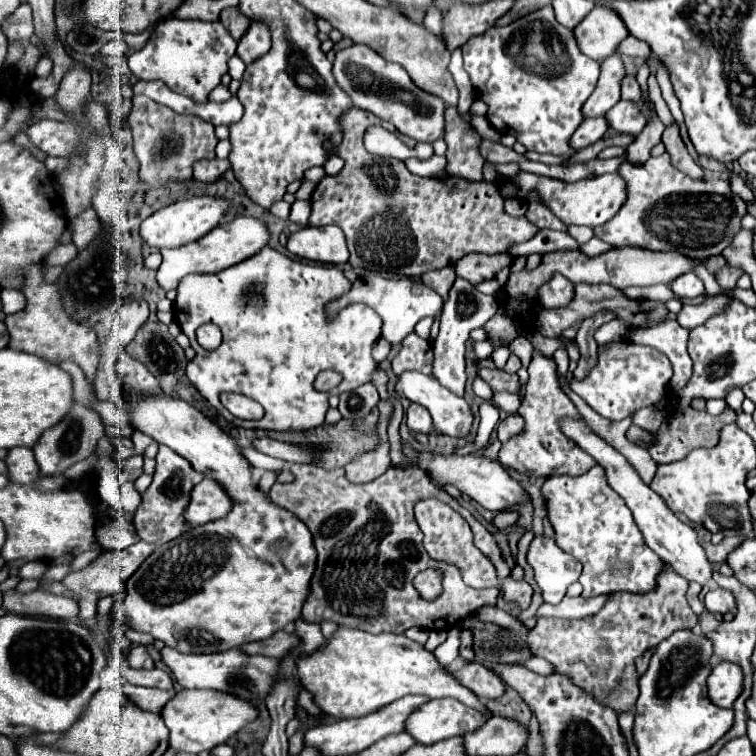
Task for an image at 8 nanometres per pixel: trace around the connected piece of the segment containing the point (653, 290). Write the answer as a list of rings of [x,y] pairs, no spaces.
[[[654,285],[650,287],[630,287],[624,289],[623,292],[627,297],[634,299],[648,299],[648,300],[659,300],[666,302],[667,300],[675,297],[667,285]]]

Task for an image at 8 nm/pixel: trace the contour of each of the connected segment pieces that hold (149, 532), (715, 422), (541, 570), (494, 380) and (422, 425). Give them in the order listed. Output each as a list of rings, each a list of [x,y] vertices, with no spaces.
[[[159,445],[159,453],[157,453],[155,461],[157,461],[157,467],[155,467],[153,483],[143,493],[143,503],[139,505],[139,509],[135,513],[133,525],[137,529],[139,539],[143,539],[147,543],[163,545],[163,543],[179,537],[187,529],[181,513],[187,507],[187,503],[189,503],[189,491],[205,475],[193,471],[193,467],[189,465],[189,461],[185,461],[183,457],[179,457],[175,451],[171,451],[165,445]]]
[[[692,407],[679,409],[675,415],[667,417],[657,433],[657,443],[649,449],[655,463],[671,463],[683,459],[691,449],[697,447],[715,447],[719,441],[719,431],[723,425],[735,421],[735,411],[731,407],[725,407],[721,415],[707,415],[707,413],[696,413]]]
[[[547,535],[533,537],[527,551],[527,563],[533,567],[543,601],[551,605],[557,605],[563,599],[565,589],[581,575],[581,563],[561,551],[555,539]]]
[[[511,355],[509,361],[507,361],[507,365],[503,367],[505,371],[503,369],[479,367],[479,377],[483,381],[487,381],[493,391],[511,391],[511,393],[515,393],[515,391],[521,389],[519,375],[517,375],[519,367],[521,367],[521,361],[515,355]]]
[[[411,403],[409,409],[407,409],[407,413],[405,413],[405,421],[407,421],[409,431],[425,433],[425,435],[433,435],[433,433],[435,433],[431,415],[429,415],[429,411],[427,411],[423,405]]]

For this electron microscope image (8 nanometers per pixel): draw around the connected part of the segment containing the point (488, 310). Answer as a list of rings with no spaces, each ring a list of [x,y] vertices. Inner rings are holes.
[[[457,277],[457,281],[453,283],[451,291],[449,291],[449,299],[443,305],[441,311],[441,325],[439,325],[439,337],[433,343],[433,353],[435,353],[435,361],[433,361],[433,377],[443,385],[449,387],[453,393],[457,393],[459,397],[463,397],[465,393],[465,343],[469,339],[469,331],[483,327],[483,323],[487,323],[487,319],[491,319],[499,309],[499,303],[495,301],[495,297],[491,295],[483,295],[479,293],[473,283]]]

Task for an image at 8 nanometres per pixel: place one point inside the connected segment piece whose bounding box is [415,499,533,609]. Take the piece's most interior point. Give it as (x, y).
(448, 538)

